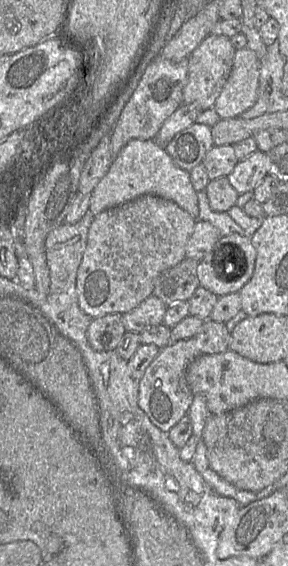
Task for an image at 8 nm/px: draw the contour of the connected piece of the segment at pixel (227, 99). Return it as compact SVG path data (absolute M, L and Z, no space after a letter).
M244 47L236 50L231 73L213 108L220 119L239 117L257 101L261 61Z

